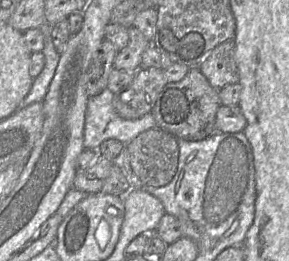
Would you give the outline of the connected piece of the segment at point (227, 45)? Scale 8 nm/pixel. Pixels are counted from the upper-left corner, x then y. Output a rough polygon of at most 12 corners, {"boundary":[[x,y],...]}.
{"boundary":[[235,41],[215,47],[199,70],[216,89],[239,82]]}

